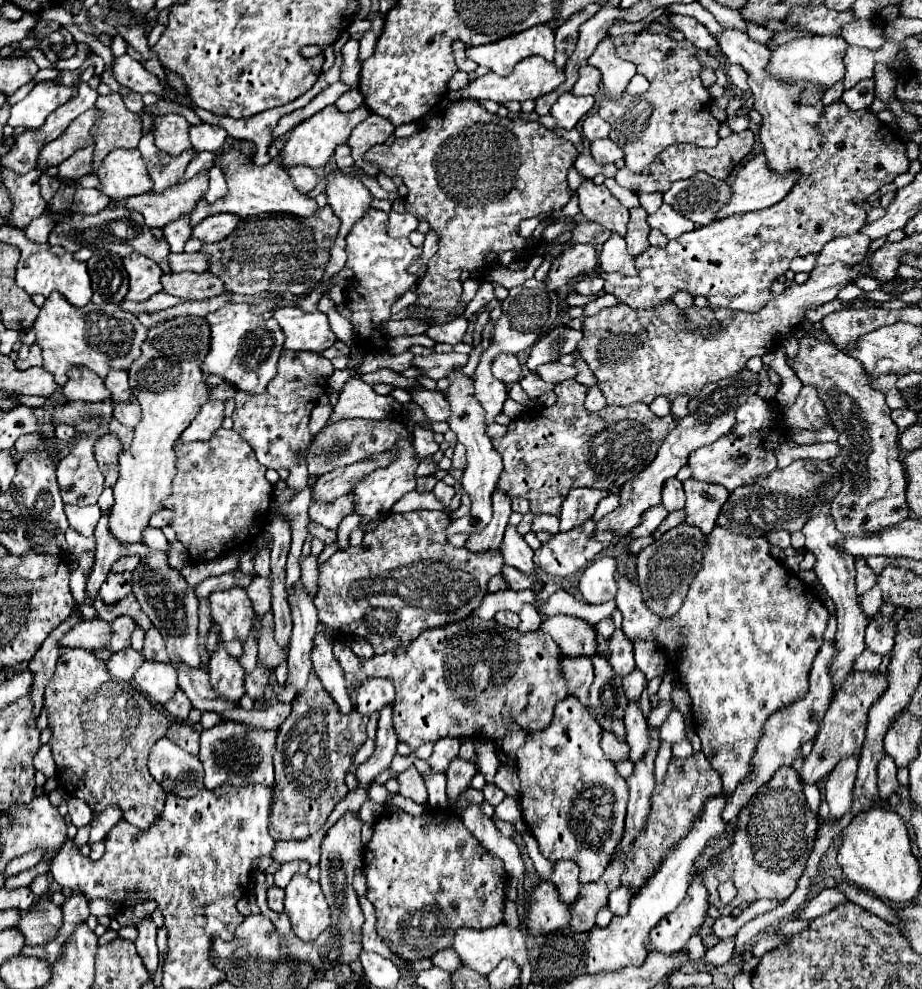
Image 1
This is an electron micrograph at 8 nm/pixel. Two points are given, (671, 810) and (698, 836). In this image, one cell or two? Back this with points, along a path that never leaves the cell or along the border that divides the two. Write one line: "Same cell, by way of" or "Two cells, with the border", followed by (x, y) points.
Two cells, with the border (671, 848), (678, 840), (684, 839), (688, 830), (692, 828), (693, 821), (700, 816), (701, 809), (704, 808), (705, 804)

